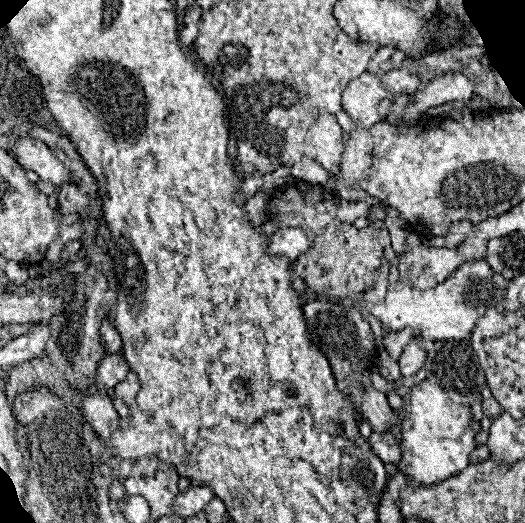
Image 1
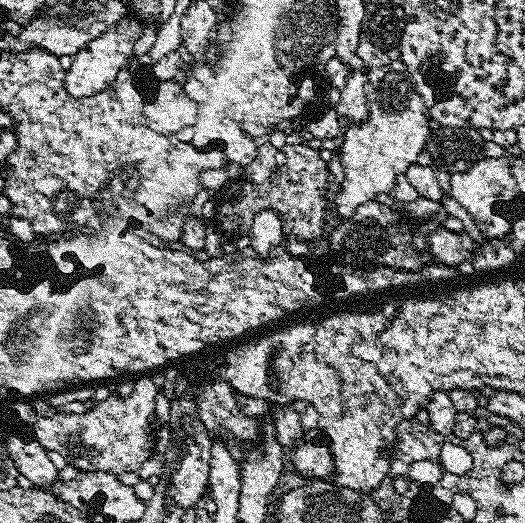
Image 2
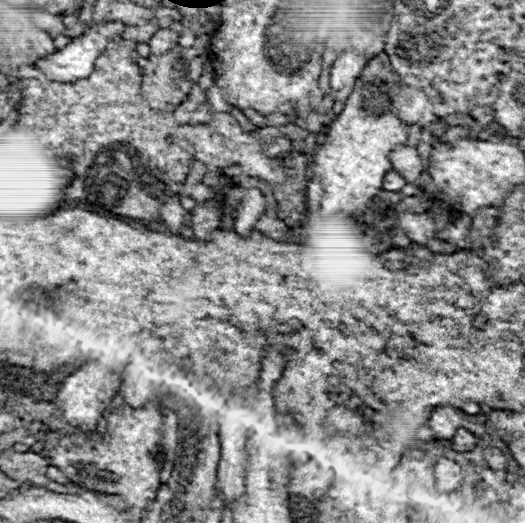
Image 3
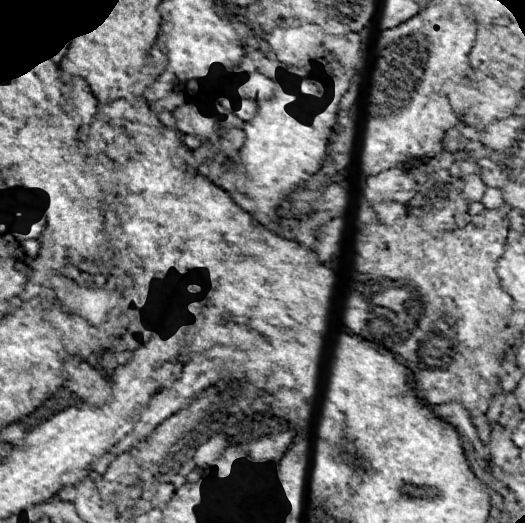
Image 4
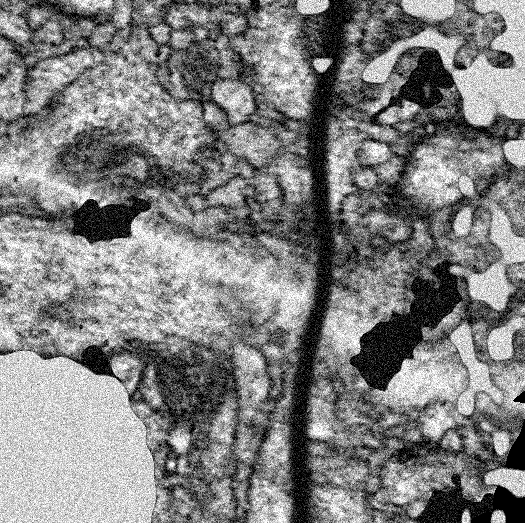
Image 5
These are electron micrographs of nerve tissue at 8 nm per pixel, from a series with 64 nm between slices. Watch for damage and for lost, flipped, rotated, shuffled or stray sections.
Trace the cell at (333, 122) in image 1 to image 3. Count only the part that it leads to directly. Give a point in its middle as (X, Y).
(209, 147)

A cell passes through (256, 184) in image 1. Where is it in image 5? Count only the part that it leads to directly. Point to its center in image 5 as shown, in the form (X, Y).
(172, 208)

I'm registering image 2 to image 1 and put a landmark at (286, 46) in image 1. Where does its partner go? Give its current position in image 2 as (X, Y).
(82, 154)

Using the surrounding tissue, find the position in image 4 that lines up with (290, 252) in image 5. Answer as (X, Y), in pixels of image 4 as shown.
(278, 248)

